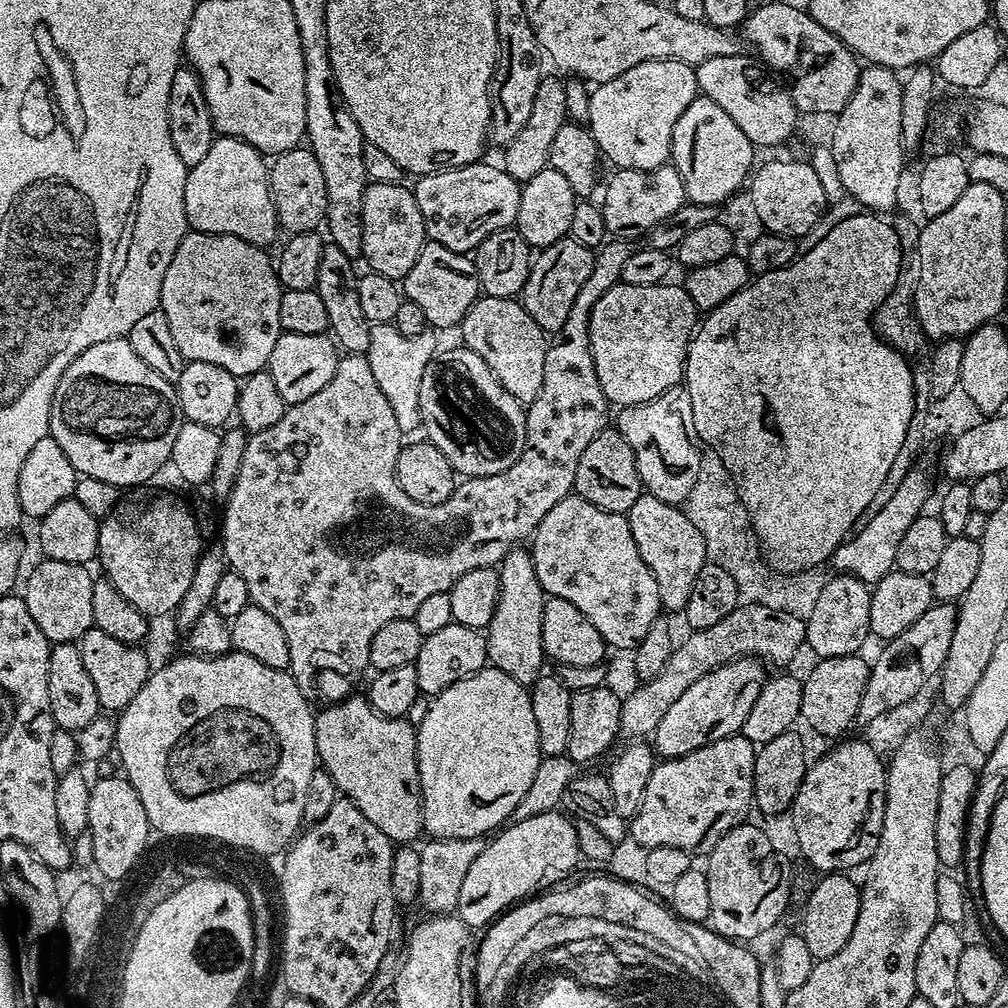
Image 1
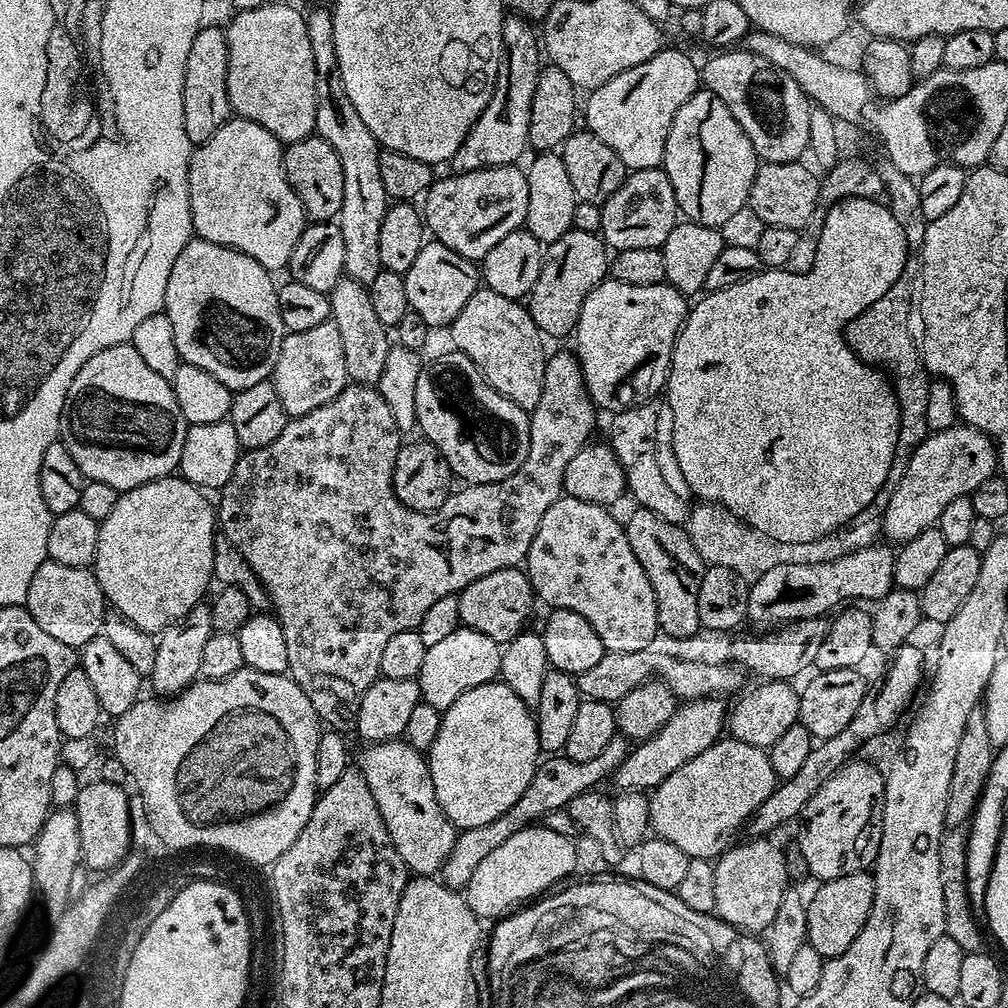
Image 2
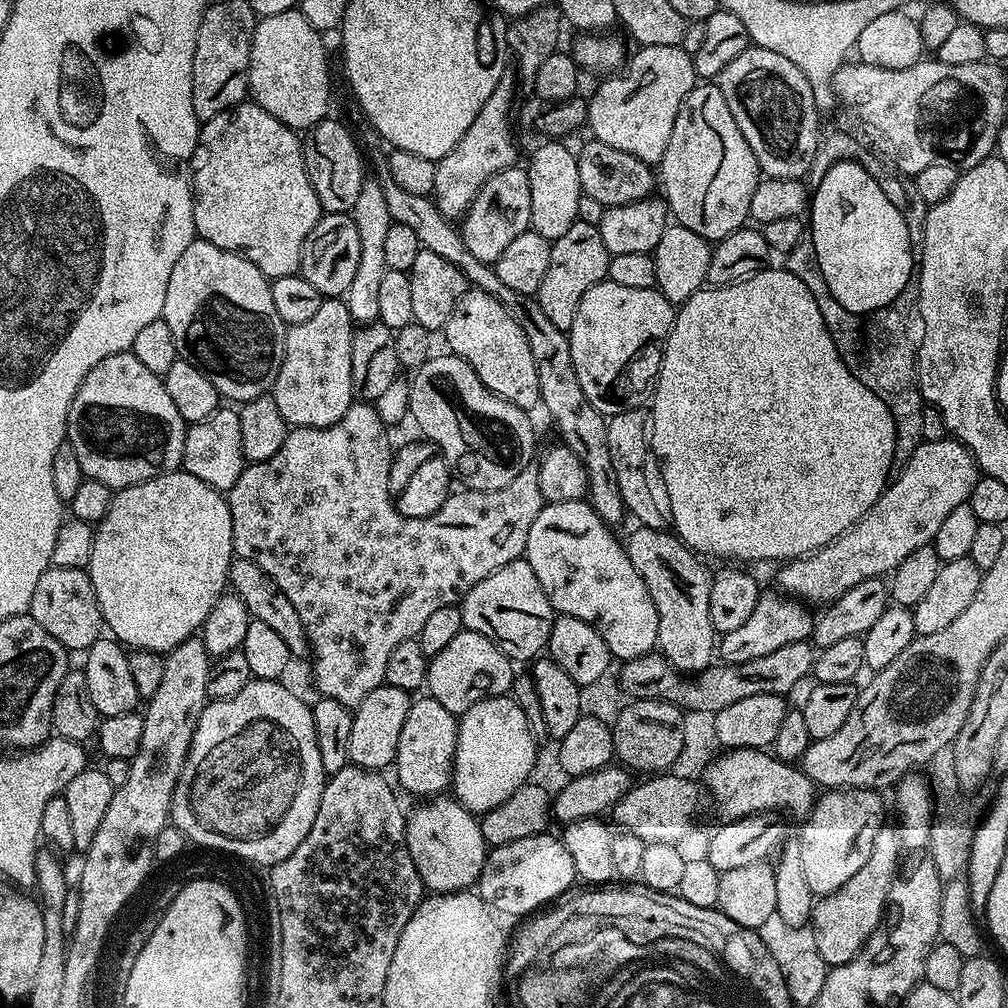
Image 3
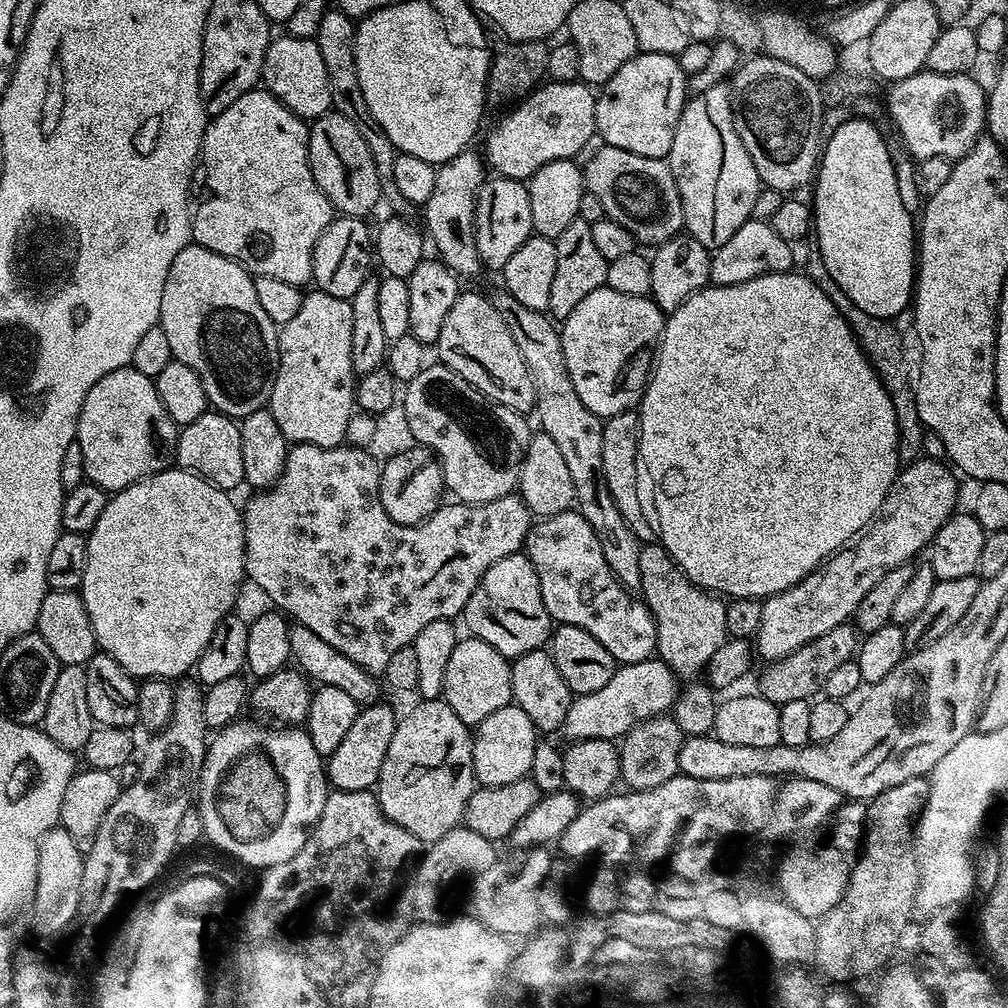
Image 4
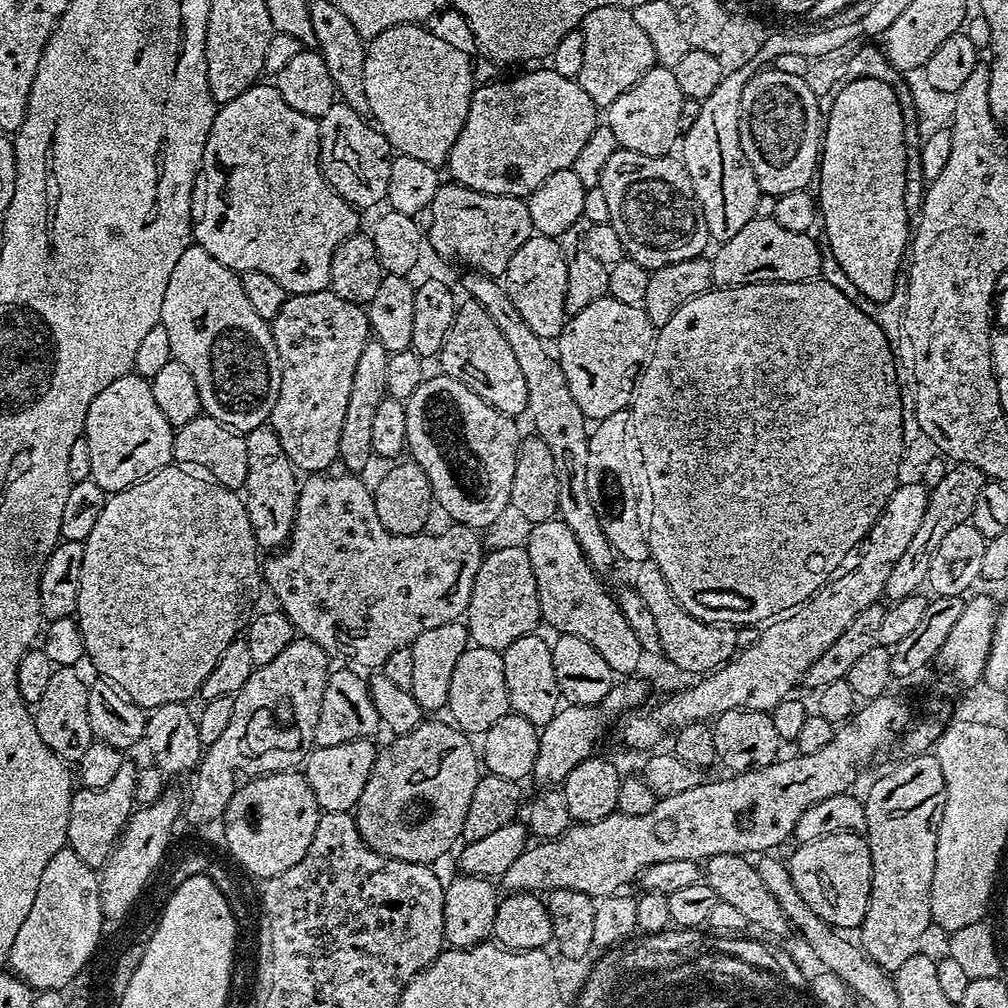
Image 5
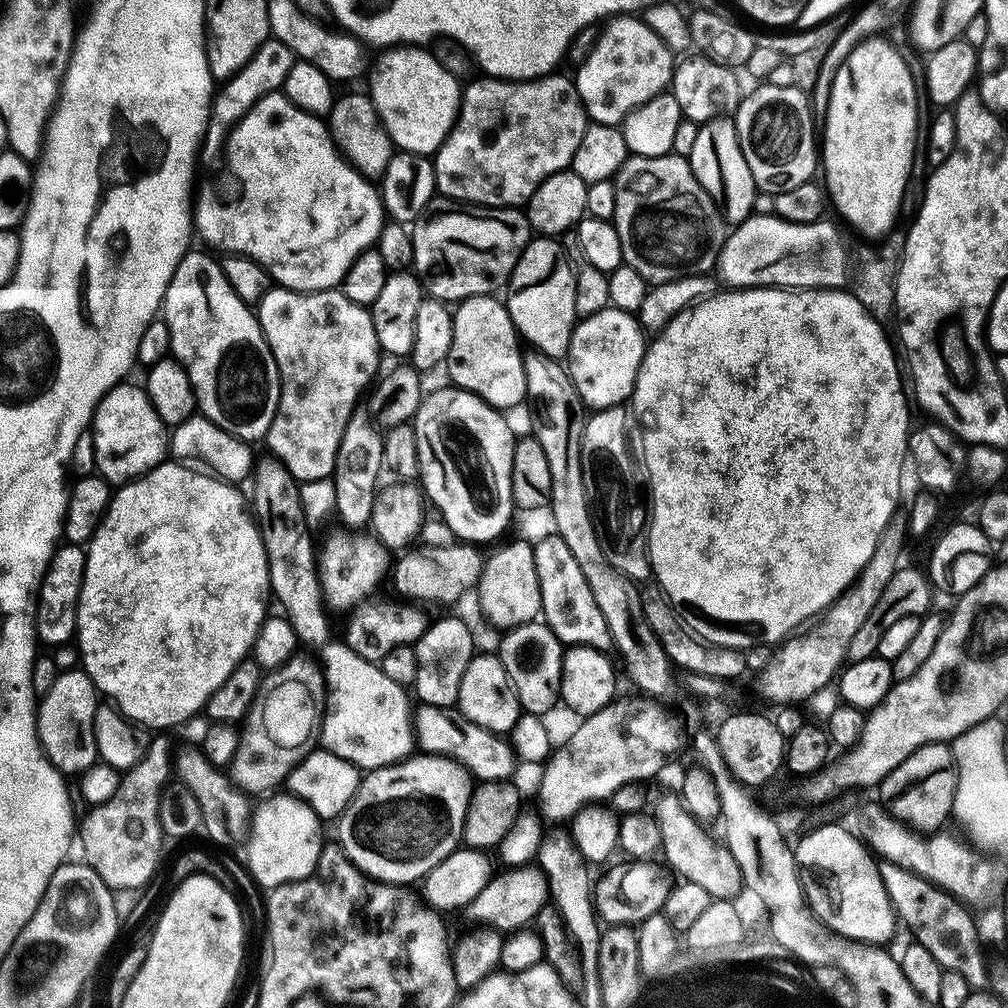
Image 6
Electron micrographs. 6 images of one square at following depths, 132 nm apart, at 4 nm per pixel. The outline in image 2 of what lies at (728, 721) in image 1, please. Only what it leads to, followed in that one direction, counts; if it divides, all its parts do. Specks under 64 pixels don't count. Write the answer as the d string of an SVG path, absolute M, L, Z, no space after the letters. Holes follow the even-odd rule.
M720 698L711 700L689 700L681 703L675 714L650 739L637 743L629 751L627 758L616 767L614 781L620 790L654 790L678 766L690 762L690 758L698 758L702 750L709 748L721 739L726 728L726 704Z

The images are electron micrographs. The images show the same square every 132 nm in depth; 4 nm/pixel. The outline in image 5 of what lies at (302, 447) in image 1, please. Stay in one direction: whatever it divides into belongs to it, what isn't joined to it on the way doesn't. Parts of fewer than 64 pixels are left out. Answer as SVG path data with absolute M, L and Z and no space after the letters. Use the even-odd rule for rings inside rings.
M312 474L305 479L308 480L305 484L303 481L299 485L296 494L296 516L293 519L291 535L283 547L269 555L272 557L265 564L263 561L262 576L264 572L266 588L277 596L277 601L280 604L279 611L287 616L288 621L292 623L293 629L303 639L318 642L318 646L322 646L324 651L329 654L336 651L341 652L344 656L349 656L353 660L351 663L357 669L365 670L364 668L372 668L368 670L380 670L383 669L386 658L390 658L390 654L394 654L394 650L411 646L418 638L418 634L422 634L422 630L434 630L434 626L442 626L451 620L460 620L467 613L470 594L474 586L474 578L478 574L480 561L484 559L486 552L482 547L481 537L473 529L463 526L452 526L447 531L436 535L399 536L394 534L390 530L386 530L382 526L382 522L378 522L378 516L374 510L374 498L372 497L373 489L368 488L359 475L332 475Z

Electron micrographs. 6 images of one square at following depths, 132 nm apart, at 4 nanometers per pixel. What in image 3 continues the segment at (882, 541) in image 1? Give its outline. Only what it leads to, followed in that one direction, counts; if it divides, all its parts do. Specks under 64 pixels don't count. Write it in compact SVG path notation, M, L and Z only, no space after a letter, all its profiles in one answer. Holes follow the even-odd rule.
M765 591L761 595L758 606L754 606L754 614L746 618L743 626L738 626L738 630L730 630L719 637L718 656L723 663L754 662L754 658L766 658L766 654L774 654L774 650L782 650L782 646L808 640L813 635L814 616L807 612L808 608L799 599L773 591Z

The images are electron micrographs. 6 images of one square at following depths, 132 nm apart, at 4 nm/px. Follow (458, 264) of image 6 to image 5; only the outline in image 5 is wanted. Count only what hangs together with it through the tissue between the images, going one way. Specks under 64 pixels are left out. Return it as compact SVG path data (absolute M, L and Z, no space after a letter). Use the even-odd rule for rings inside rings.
M455 182L441 183L430 205L432 225L426 228L426 240L446 259L461 260L469 269L486 276L503 277L510 258L532 235L527 199L518 196L482 194Z

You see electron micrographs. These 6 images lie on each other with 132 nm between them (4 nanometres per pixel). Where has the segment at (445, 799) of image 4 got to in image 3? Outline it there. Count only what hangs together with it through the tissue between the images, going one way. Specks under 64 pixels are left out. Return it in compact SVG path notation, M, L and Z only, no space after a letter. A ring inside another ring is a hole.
M431 698L413 699L402 725L402 734L398 734L398 750L394 761L396 768L395 783L405 788L412 796L436 798L443 788L452 783L452 763L456 757L457 717L442 702Z

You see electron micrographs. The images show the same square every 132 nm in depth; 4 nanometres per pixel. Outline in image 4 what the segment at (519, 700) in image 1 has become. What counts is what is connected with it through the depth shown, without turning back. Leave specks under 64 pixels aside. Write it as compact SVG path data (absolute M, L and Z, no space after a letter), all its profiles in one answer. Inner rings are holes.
M516 703L494 710L486 719L475 725L472 738L472 769L476 783L480 786L502 786L506 782L518 782L525 779L531 770L538 733L534 722Z

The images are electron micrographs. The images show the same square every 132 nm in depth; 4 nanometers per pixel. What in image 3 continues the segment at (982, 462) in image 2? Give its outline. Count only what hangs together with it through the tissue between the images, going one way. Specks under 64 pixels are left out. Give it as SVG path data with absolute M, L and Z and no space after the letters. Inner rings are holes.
M947 438L942 441L923 441L914 450L910 460L899 469L898 475L880 495L878 502L874 502L874 506L849 532L845 532L818 552L813 552L807 557L797 557L781 565L777 587L783 593L807 603L830 604L864 580L887 577L904 559L910 558L914 550L935 541L938 530L942 530L942 522L946 522L950 510L971 501L972 491L981 475L981 470L970 450L959 440Z

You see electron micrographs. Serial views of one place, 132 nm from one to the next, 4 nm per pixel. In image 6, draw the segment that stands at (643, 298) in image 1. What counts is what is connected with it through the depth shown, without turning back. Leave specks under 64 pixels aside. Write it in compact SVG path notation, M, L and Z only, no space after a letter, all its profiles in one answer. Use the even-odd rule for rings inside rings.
M603 308L598 314L585 316L577 323L568 344L566 367L576 392L589 409L615 408L631 397L645 347L646 333L640 327L639 319L621 308Z

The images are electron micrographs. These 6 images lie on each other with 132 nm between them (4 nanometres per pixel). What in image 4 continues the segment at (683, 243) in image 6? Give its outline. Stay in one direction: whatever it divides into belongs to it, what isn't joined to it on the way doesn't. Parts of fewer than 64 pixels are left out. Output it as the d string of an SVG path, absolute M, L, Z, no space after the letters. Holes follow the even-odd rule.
M605 144L582 168L584 187L587 195L600 203L604 211L601 213L618 222L618 226L626 226L637 245L659 246L685 231L682 198L667 159L640 157L641 154Z

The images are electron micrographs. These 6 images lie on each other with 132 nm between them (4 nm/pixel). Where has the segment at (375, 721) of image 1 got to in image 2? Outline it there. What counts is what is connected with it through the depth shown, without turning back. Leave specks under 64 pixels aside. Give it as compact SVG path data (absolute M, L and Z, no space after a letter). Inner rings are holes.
M403 738L383 740L380 744L368 744L365 749L360 756L358 768L372 787L372 793L378 802L378 810L394 842L394 850L402 854L402 862L408 867L409 873L435 877L454 846L458 830L448 821L442 806L438 806L438 798L434 794L434 782L430 778L425 753L419 748L411 748Z

